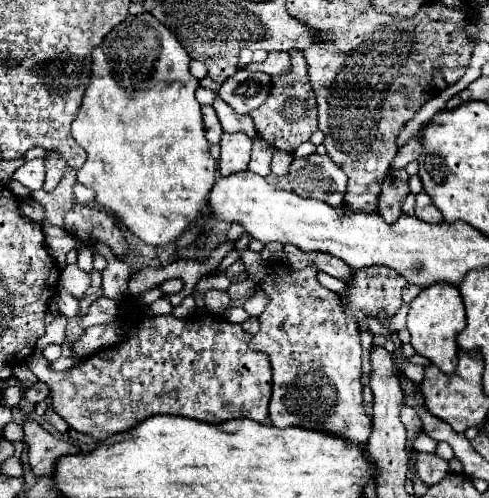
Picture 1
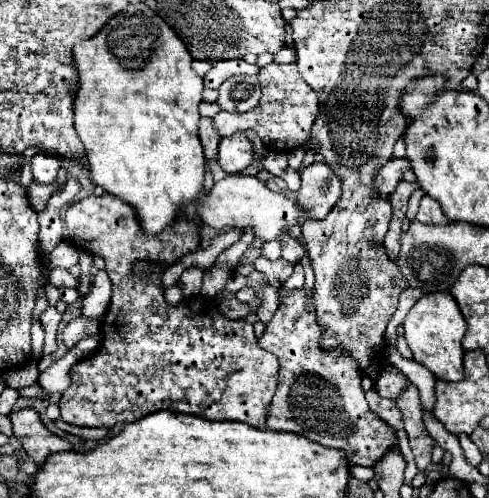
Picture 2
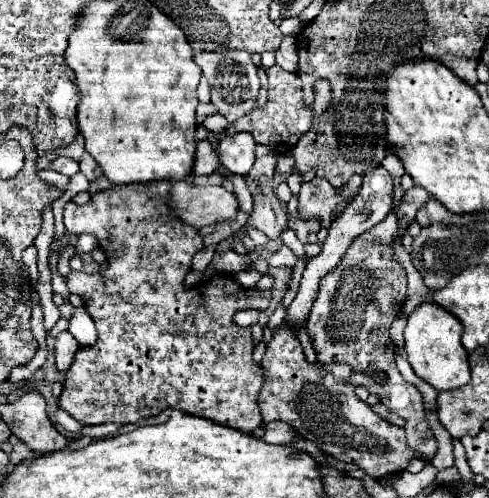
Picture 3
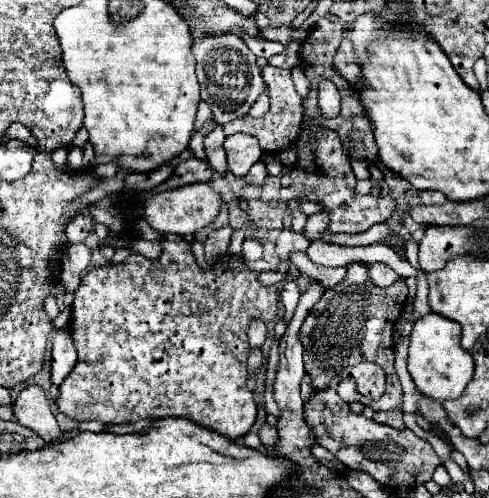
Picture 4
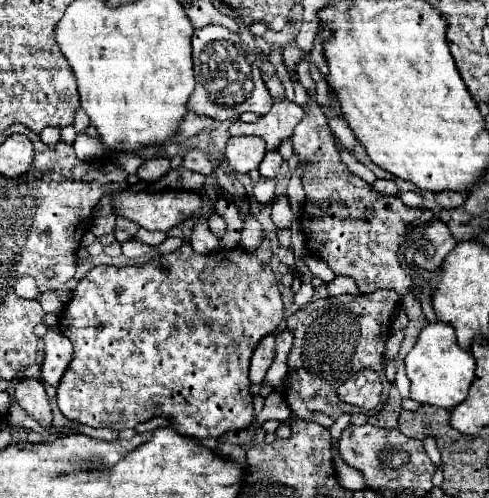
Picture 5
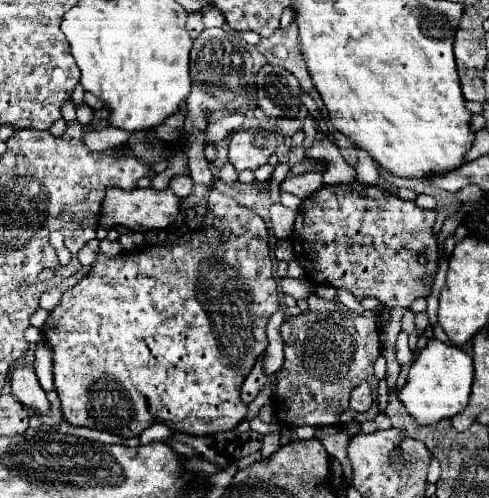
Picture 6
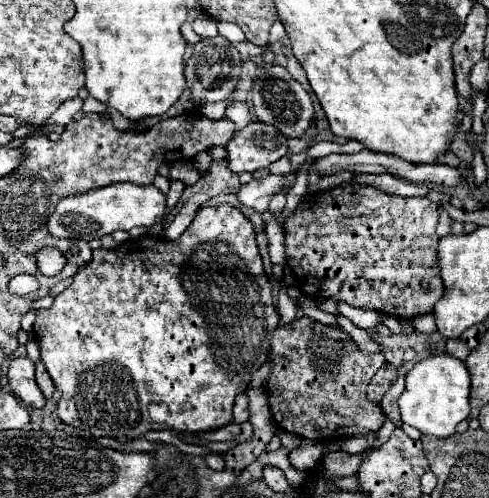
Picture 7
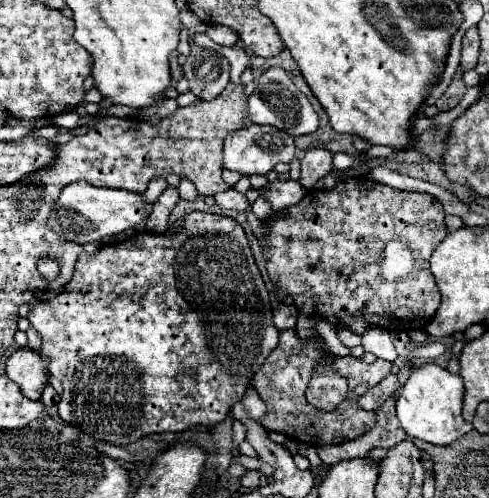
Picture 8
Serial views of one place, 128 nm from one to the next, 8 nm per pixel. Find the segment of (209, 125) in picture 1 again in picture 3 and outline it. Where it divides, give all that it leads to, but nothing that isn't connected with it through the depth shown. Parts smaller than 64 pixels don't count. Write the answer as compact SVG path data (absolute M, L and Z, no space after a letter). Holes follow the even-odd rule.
M202 140L198 142L198 148L196 148L196 156L194 156L194 166L192 166L192 174L194 176L208 176L216 170L216 164L218 164L218 158L210 146L208 140Z

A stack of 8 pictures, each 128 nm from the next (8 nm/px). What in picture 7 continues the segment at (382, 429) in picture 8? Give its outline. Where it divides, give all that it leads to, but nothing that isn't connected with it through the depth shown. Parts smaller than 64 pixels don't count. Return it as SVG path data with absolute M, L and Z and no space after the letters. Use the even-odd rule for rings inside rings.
M400 366L400 376L398 376L398 380L392 384L392 388L384 394L384 398L382 398L382 402L380 402L386 418L392 420L394 426L400 426L400 410L398 410L398 404L396 404L396 402L398 402L398 398L400 398L400 384L404 384L404 372L402 372L402 368L404 368L404 366Z

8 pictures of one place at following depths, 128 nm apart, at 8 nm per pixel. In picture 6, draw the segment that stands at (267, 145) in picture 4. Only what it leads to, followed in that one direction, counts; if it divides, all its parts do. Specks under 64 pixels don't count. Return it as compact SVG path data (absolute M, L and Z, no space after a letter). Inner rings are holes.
M276 120L276 124L278 124L278 134L294 136L302 126L302 120Z

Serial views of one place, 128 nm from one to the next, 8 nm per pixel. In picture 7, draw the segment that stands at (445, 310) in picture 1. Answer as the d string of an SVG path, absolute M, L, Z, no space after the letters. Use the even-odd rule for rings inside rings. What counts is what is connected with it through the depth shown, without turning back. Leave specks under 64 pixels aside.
M430 354L428 358L414 364L414 368L406 376L406 390L398 398L400 418L404 424L414 426L422 434L430 434L436 438L448 438L456 432L458 422L468 418L470 394L470 374L464 362L456 360L448 354Z

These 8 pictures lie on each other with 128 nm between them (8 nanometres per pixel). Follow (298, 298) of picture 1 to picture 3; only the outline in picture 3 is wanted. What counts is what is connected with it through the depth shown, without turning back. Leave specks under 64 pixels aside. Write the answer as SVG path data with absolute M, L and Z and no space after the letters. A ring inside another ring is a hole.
M286 324L280 326L268 344L262 358L262 368L264 386L260 390L258 406L264 424L272 420L284 420L296 428L302 438L314 442L322 452L334 456L340 462L356 464L368 476L378 480L392 476L388 472L404 472L408 462L414 458L428 462L428 458L408 446L404 428L382 420L366 402L356 398L352 386L344 384L344 380L352 374L348 364L308 364L300 342L296 340L294 332L286 328Z

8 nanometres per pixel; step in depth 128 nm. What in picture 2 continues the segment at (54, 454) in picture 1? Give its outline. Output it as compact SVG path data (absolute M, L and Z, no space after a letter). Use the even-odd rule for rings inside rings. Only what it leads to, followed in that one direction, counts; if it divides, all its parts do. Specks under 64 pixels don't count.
M22 408L8 414L14 436L22 442L22 448L28 456L34 458L38 466L44 464L44 460L50 456L50 452L66 452L72 450L72 444L56 434L52 434L40 420L38 412L34 408Z

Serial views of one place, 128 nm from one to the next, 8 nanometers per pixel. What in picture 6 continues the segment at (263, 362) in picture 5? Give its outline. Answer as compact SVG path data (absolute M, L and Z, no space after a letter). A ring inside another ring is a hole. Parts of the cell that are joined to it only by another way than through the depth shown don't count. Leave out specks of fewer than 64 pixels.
M260 356L260 360L256 362L256 368L252 368L250 376L248 376L248 378L244 380L244 384L242 384L240 400L242 400L244 404L250 404L250 402L258 396L258 392L262 390L264 382L266 382L266 376L264 376L264 372L262 372L262 360L264 360L264 356Z

